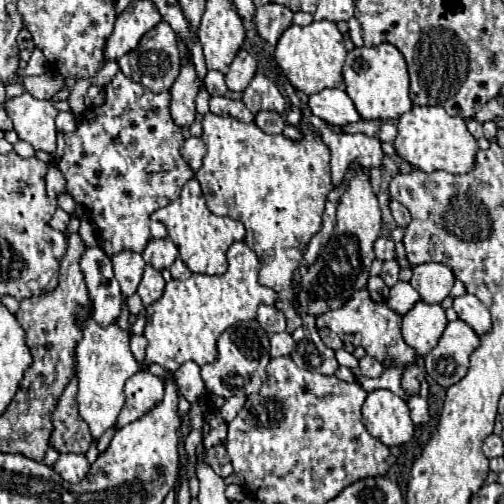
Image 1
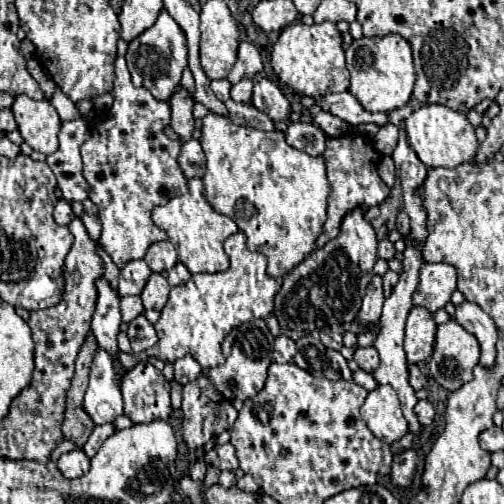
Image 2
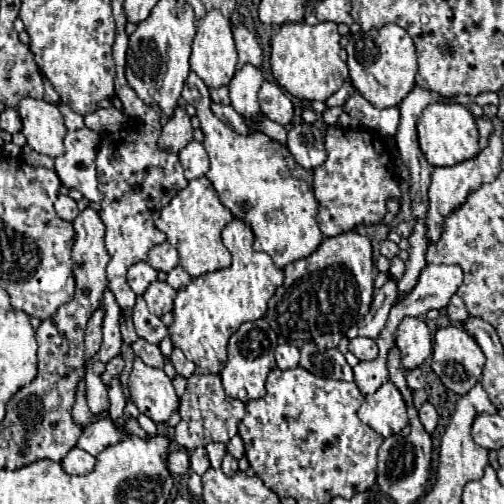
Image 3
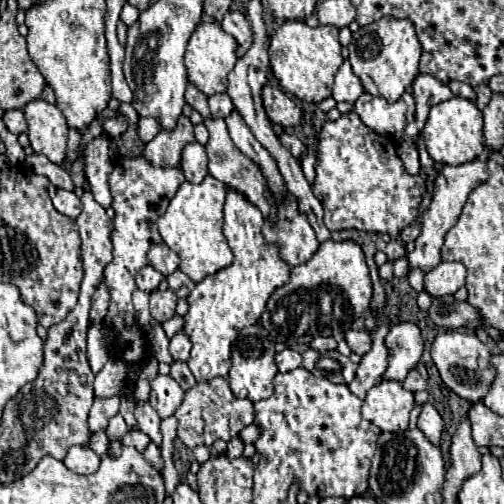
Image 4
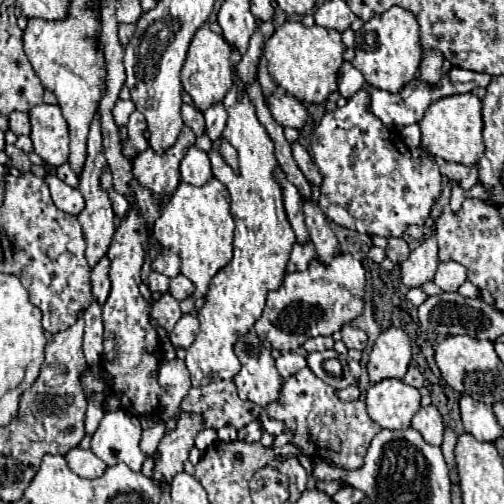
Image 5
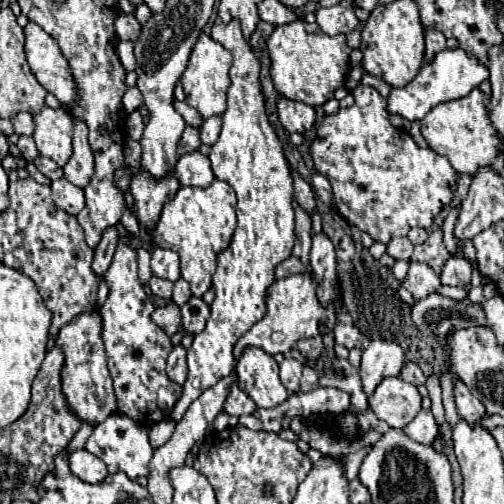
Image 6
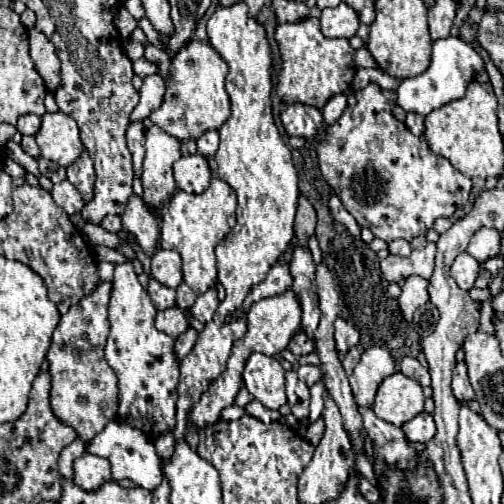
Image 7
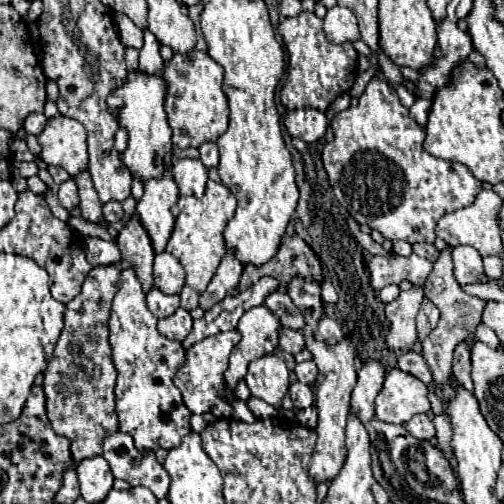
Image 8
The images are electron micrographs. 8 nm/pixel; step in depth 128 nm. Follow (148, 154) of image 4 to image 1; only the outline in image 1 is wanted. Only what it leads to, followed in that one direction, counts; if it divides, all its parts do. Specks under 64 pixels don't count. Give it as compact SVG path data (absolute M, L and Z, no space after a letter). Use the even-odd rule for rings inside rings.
M186 64L180 70L180 76L176 78L174 86L170 88L170 112L172 112L172 120L180 126L180 128L190 128L196 116L196 108L194 108L194 100L196 94L200 90L200 82L194 70L194 64Z

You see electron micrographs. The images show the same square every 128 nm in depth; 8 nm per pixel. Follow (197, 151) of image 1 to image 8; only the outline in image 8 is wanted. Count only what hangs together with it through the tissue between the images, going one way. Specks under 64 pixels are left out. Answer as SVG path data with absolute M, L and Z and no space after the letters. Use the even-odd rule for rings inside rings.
M184 158L172 166L172 178L180 188L180 194L190 194L200 198L206 188L208 170L204 168L204 164L200 164L200 160Z

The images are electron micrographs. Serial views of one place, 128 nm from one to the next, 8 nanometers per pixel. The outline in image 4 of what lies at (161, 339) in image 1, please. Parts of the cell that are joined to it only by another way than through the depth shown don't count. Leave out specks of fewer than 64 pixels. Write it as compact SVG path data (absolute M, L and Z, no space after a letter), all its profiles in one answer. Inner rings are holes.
M228 188L226 194L224 220L224 234L234 252L234 262L196 284L196 288L188 296L190 310L184 316L184 330L192 340L188 366L196 382L208 382L216 376L228 376L228 370L232 366L232 340L236 340L238 332L244 326L252 326L258 322L270 294L278 286L284 286L290 278L290 264L280 258L280 246L268 244L262 236L262 212L254 204L250 204L242 192L236 192L234 188Z

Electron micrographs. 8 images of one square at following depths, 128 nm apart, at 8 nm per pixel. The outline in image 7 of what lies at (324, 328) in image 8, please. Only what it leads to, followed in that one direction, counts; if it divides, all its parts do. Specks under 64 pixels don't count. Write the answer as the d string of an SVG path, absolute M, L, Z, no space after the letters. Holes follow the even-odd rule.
M342 318L334 320L334 342L336 342L336 350L340 354L348 352L352 346L356 346L360 340L360 334L354 326L346 324Z

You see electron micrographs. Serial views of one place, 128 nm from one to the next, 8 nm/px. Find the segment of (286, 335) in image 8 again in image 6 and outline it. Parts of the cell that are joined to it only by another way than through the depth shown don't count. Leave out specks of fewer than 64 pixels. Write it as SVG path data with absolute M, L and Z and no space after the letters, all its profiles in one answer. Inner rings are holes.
M321 336L306 338L306 340L300 340L300 342L298 342L300 354L302 354L304 358L310 358L310 360L318 360L318 356L321 355L323 347Z

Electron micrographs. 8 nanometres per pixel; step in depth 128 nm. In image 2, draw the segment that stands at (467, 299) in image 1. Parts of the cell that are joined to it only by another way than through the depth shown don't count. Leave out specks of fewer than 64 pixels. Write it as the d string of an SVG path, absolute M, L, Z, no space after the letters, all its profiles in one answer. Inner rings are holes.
M464 302L462 306L456 308L456 322L478 338L480 348L482 348L480 366L490 370L496 360L496 324L494 324L494 320L478 304Z

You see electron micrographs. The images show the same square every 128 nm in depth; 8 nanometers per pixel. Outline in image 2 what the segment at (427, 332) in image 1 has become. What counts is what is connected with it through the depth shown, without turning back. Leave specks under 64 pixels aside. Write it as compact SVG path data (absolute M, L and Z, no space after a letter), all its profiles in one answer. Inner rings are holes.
M414 306L406 320L406 338L404 338L404 350L406 360L410 364L426 362L432 356L432 346L436 338L436 322L432 320L432 314L420 306Z

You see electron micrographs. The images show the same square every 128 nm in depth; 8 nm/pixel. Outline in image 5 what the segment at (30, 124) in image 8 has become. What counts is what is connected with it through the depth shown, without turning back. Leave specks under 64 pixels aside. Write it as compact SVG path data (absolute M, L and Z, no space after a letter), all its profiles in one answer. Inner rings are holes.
M12 112L12 114L8 116L8 120L10 120L10 130L12 130L16 136L30 134L28 114L24 114L24 112Z

